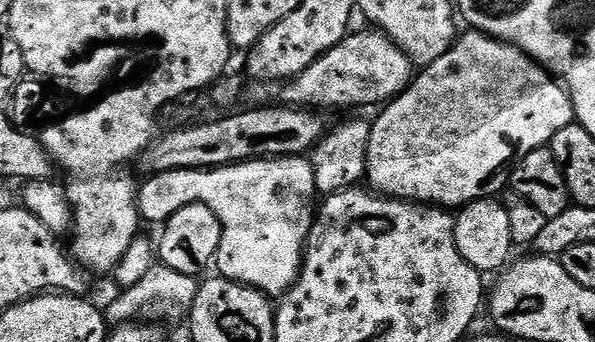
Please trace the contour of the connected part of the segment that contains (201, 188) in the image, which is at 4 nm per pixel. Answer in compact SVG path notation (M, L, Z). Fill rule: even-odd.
M263 156L258 160L248 160L245 162L237 162L233 166L216 166L214 168L194 168L195 170L171 170L164 169L163 173L157 174L146 179L142 185L139 194L139 205L141 214L144 219L147 218L151 222L166 223L169 214L167 210L167 202L163 198L183 198L179 200L198 200L200 203L206 204L210 210L215 213L217 220L223 229L221 236L221 244L219 245L219 256L217 259L218 273L224 278L230 278L232 282L241 282L244 286L251 286L255 290L261 291L263 294L270 296L272 299L279 300L290 291L291 287L299 281L299 271L303 269L303 259L307 249L307 238L311 235L311 227L315 225L317 217L317 191L315 189L315 167L308 159L303 156Z

